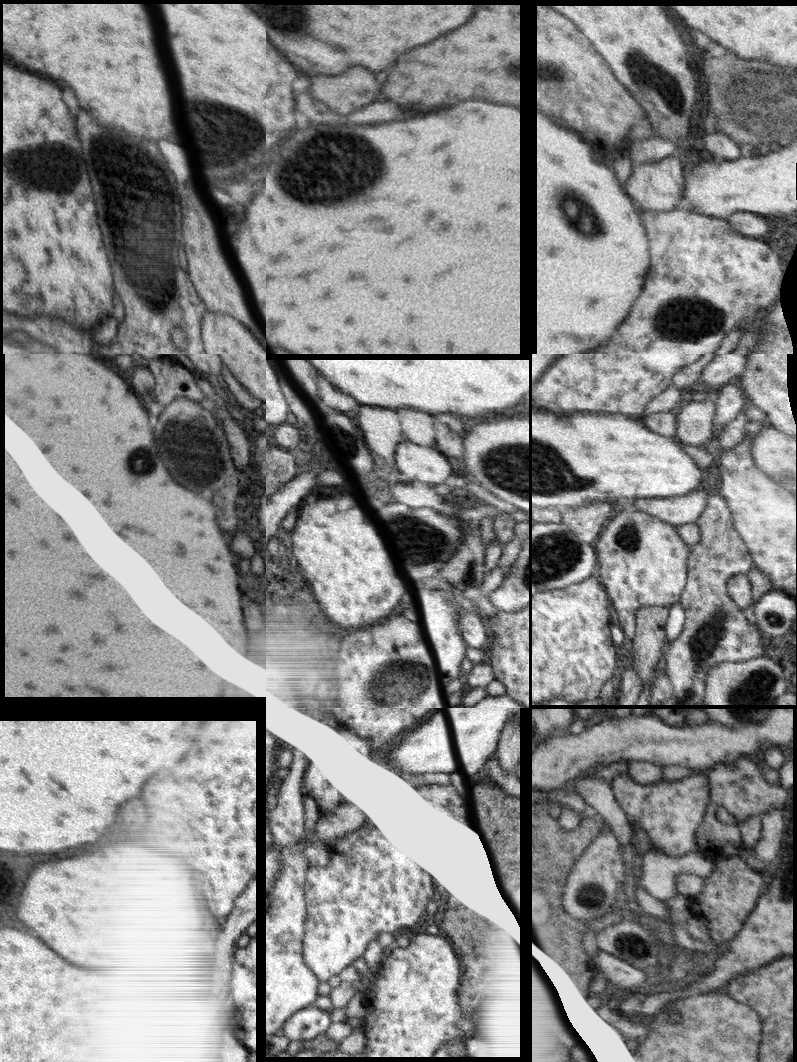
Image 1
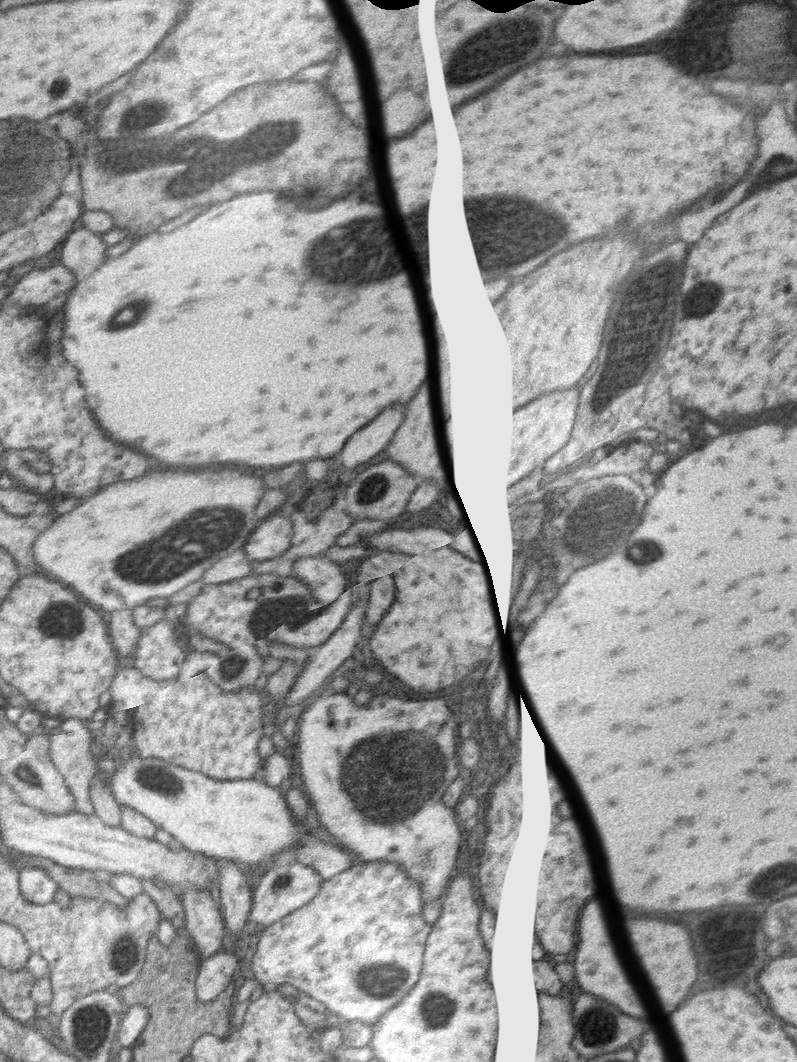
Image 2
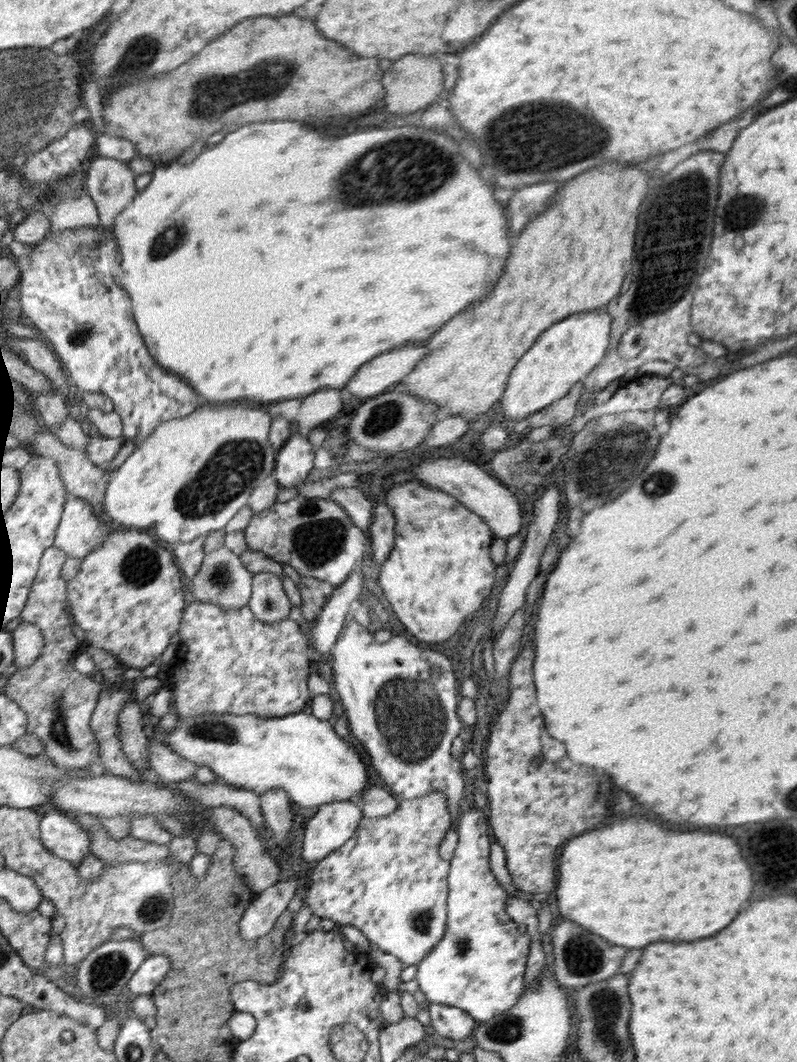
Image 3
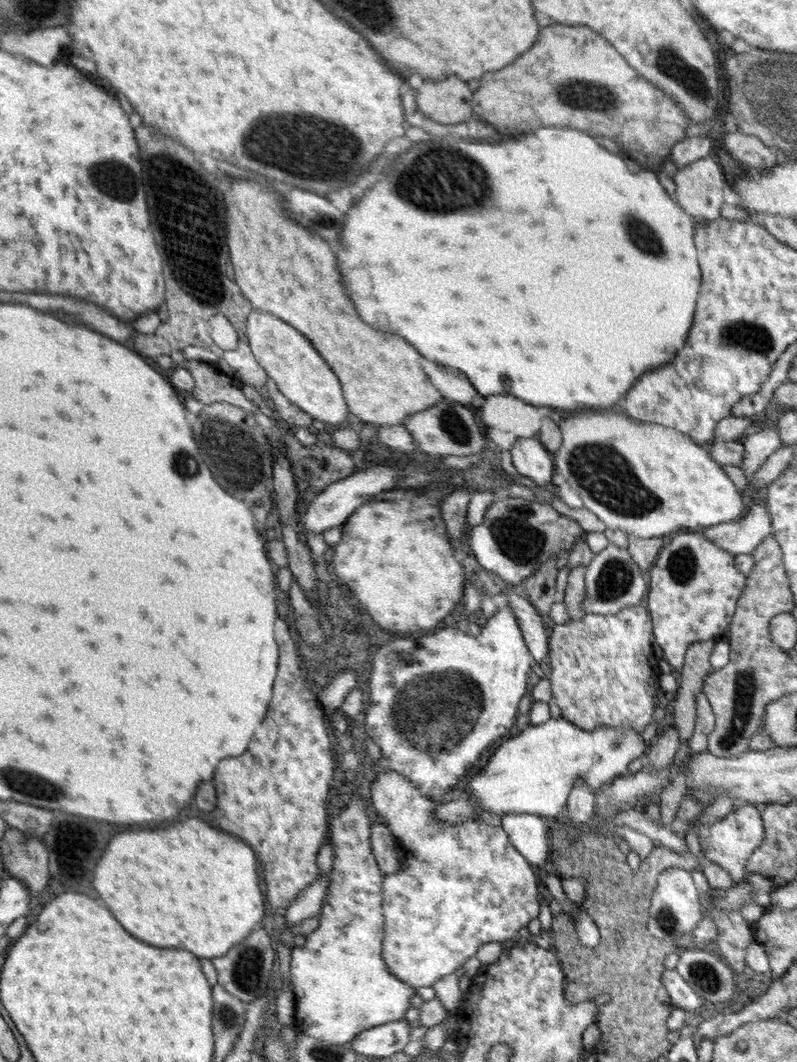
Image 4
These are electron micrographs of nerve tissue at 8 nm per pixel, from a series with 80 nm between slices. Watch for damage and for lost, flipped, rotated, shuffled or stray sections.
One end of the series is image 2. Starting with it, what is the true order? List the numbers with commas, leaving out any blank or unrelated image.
2, 3, 4, 1

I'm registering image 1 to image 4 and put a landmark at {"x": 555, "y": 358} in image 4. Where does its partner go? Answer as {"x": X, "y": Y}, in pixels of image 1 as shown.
{"x": 450, "y": 364}

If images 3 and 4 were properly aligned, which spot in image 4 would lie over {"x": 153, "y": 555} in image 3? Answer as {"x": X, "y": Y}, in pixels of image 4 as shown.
{"x": 674, "y": 555}

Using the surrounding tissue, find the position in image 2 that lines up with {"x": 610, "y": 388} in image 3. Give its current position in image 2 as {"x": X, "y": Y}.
{"x": 597, "y": 456}

